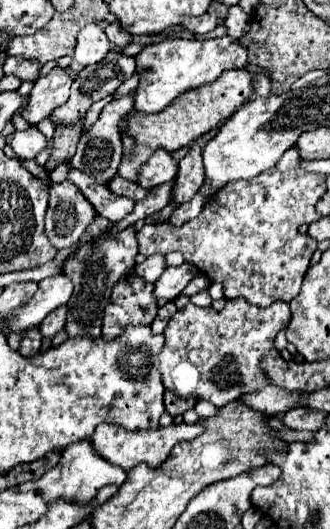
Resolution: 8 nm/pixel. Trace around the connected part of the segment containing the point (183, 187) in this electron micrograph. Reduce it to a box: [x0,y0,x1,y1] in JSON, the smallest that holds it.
[174,130,216,204]

